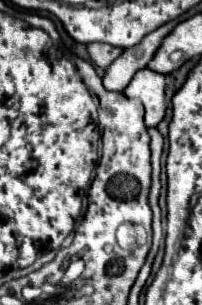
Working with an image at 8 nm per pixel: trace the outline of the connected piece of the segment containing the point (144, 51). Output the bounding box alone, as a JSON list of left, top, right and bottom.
[103,19,179,93]

